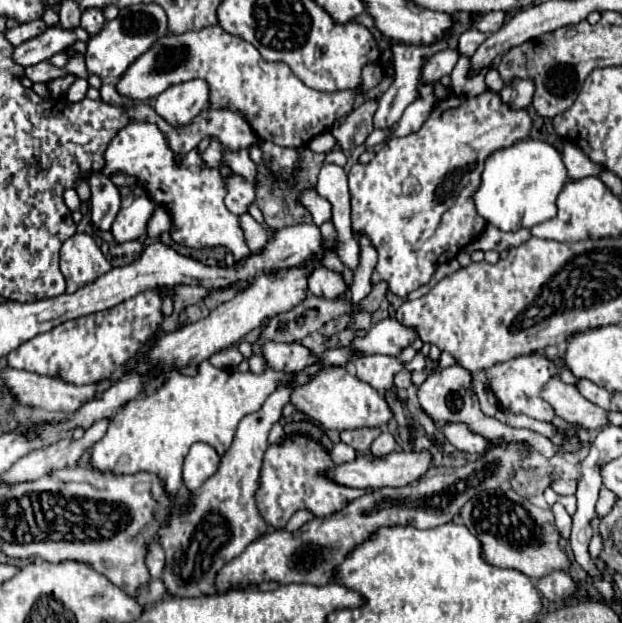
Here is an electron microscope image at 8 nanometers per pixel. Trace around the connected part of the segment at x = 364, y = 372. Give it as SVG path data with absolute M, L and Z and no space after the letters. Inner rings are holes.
M359 356L355 362L357 378L379 392L393 388L393 378L401 368L403 364L395 356Z

